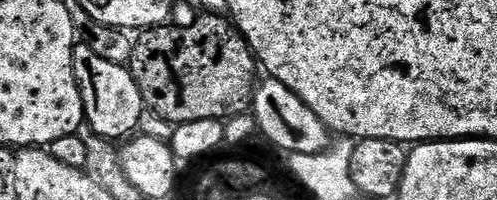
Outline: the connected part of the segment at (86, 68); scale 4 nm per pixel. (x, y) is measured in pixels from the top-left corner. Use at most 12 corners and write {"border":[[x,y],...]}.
{"border":[[76,43],[88,129],[130,137],[145,105],[130,67]]}

